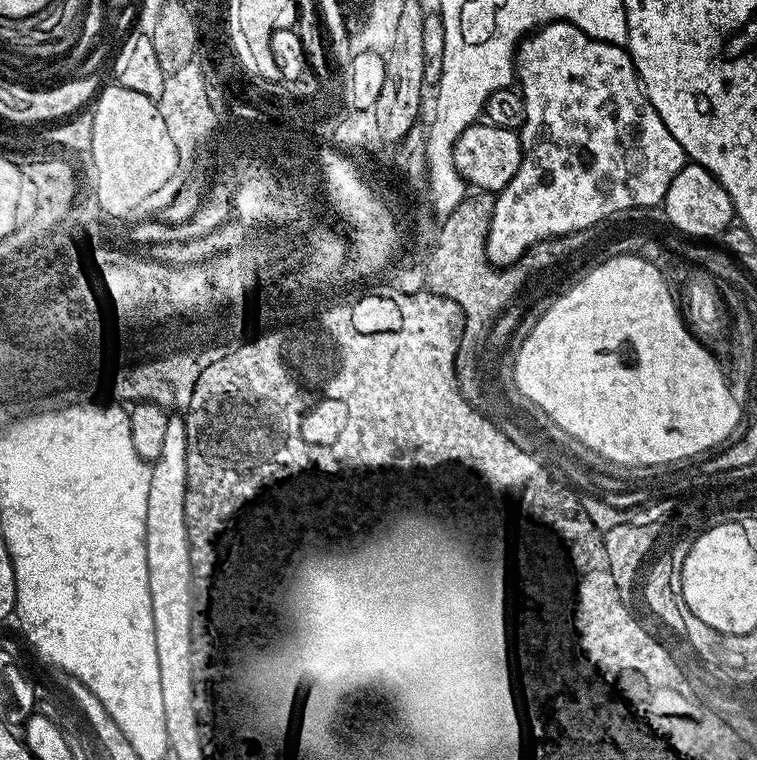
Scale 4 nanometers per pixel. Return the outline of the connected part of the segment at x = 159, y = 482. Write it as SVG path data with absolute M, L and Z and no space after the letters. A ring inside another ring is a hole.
M169 415L162 454L151 461L150 498L146 502L146 562L156 632L192 632L192 567L184 521L186 498L186 426L183 415Z

